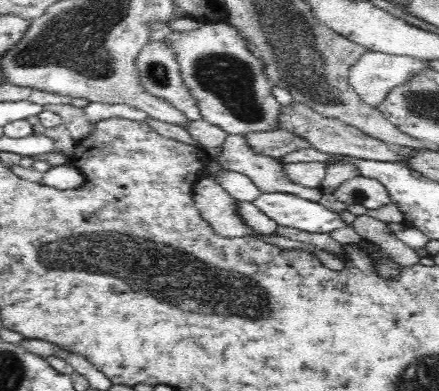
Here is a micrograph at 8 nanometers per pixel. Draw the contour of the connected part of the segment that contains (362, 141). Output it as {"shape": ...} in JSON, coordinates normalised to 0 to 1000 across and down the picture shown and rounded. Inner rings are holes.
{"shape":[[[674,258],[661,269],[640,271],[636,327],[677,343],[677,348],[704,363],[711,379],[720,379],[720,384],[747,394],[777,394],[788,402],[866,414],[920,417],[920,422],[927,419],[927,404],[934,399],[934,391],[918,379],[902,379],[900,373],[861,358],[856,350],[829,343],[829,338],[818,335],[815,327],[784,317],[770,304],[733,297],[702,269]]]}

